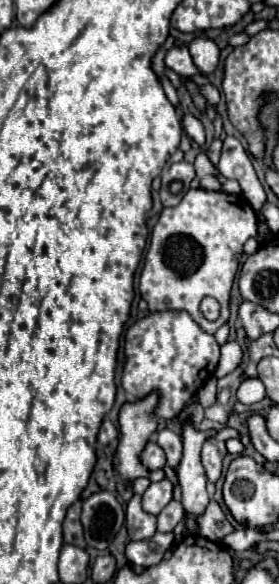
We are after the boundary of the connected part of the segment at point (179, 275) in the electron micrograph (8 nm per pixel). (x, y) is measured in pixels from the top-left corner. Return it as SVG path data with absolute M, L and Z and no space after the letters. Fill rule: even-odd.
M191 189L177 207L163 209L157 225L153 227L151 243L145 255L145 265L139 281L139 291L141 291L141 297L149 303L149 311L183 309L191 313L191 317L203 327L203 331L215 333L229 319L229 293L239 267L243 245L249 237L257 237L257 213L241 195L229 195L223 191L207 191L207 189ZM185 239L191 239L191 243L197 245L199 249L185 249ZM203 297L213 297L219 301L221 315L217 321L207 321L203 317L199 309Z

